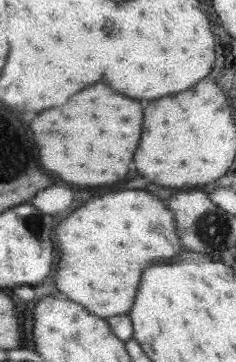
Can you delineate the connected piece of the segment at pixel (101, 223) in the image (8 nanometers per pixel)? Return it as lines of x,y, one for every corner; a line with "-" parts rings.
135,189
89,199
57,225
55,239
59,263
53,281
57,289
101,319
128,315
141,271
181,253
171,211
149,193

